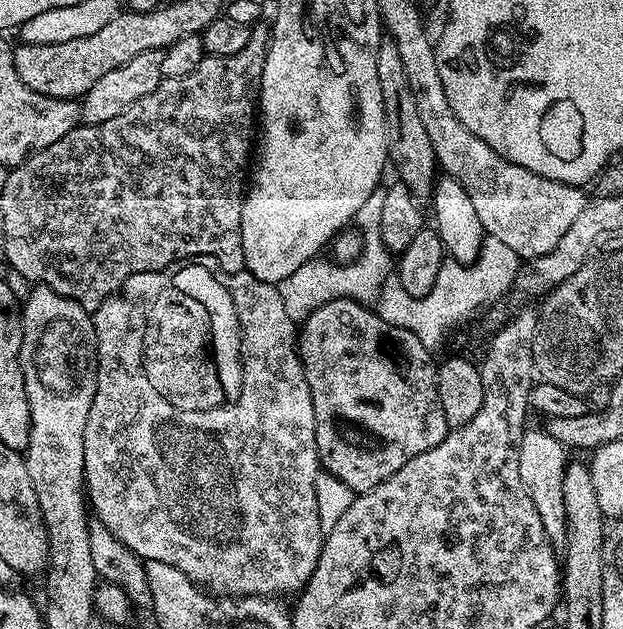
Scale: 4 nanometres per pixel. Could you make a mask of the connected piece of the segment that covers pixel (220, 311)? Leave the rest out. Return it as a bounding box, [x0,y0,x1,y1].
[177,258,247,398]

